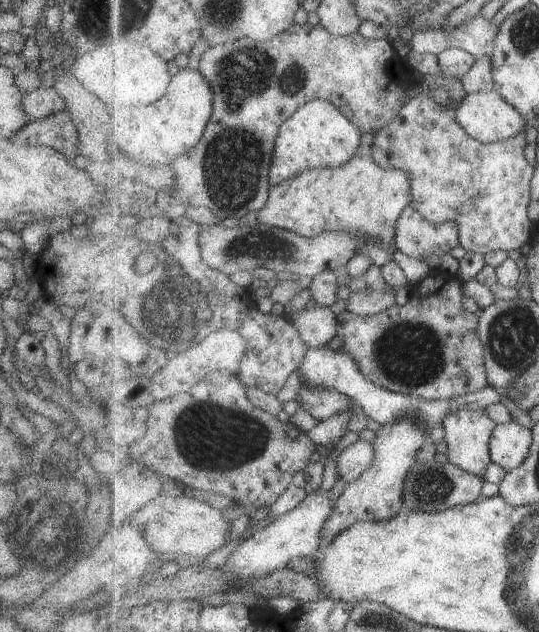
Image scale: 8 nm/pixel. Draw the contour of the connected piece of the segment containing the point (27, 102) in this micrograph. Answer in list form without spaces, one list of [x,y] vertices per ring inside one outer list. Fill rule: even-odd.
[[[53,88],[33,89],[23,95],[21,103],[29,121],[44,119],[53,113],[66,110],[63,97]]]

